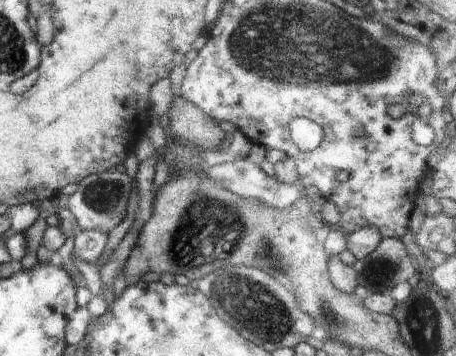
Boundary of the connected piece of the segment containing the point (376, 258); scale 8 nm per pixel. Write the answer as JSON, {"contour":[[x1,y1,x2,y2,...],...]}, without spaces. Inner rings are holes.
{"contour":[[382,238,379,246,353,265,357,272,358,284,365,286,370,293,391,293,391,289,403,281,416,281,422,273,414,262,414,256,400,238]]}

